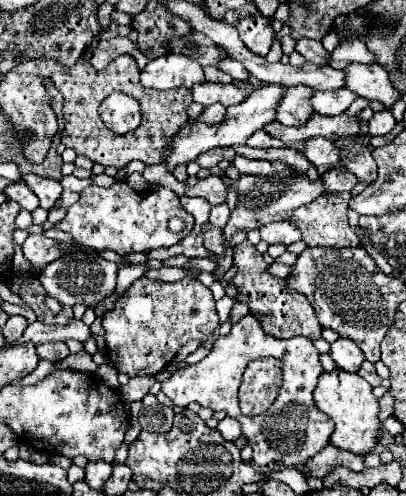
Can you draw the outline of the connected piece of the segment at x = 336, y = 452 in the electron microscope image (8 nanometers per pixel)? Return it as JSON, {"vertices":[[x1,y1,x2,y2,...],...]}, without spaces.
{"vertices":[[328,444,312,460,308,460,310,476,314,476,314,478,324,478,326,474,330,474,338,466,350,468,354,472,362,472,364,470,364,456,356,456,356,454,350,454,346,450,340,450,336,446]]}

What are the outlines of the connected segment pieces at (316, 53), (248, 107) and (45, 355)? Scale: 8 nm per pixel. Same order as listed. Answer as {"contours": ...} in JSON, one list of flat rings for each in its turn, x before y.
{"contours":[[[298,40,296,52,300,52,308,62,316,66,326,66,330,62,330,52,326,52,324,46,316,40]],[[266,84,262,88,256,88,242,104,226,108,226,116,220,124,206,126,206,124,198,124,198,122,186,122,186,126,180,128,180,132,172,138,172,152,170,152,168,160,164,162,164,166,172,172,176,164,188,164,188,162,196,160,198,154,202,154,210,148,244,144,248,140,248,136,252,136,252,132,264,128,268,122,272,122,276,118,276,108,278,108,280,100,284,98,284,92,286,92,286,86]],[[48,342,48,344,38,344,36,346,38,350,38,356,42,360,48,360,48,362,58,362,58,360,64,360,70,352,68,352,68,346,64,342]]]}

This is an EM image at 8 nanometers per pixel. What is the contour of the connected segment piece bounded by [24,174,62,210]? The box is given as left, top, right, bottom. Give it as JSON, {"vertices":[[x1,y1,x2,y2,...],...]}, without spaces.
{"vertices":[[24,176,28,188,40,198,40,206,44,210,50,210,56,202,56,198,62,194,62,184,60,182,54,182,54,180,48,180,48,178,42,178,42,176]]}

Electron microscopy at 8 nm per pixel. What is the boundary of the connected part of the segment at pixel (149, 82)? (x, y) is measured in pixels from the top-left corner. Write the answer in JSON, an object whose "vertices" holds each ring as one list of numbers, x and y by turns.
{"vertices":[[164,54,156,60,150,60,142,70,144,88,172,90,172,88,192,88,204,84,204,72,194,58,184,54]]}

